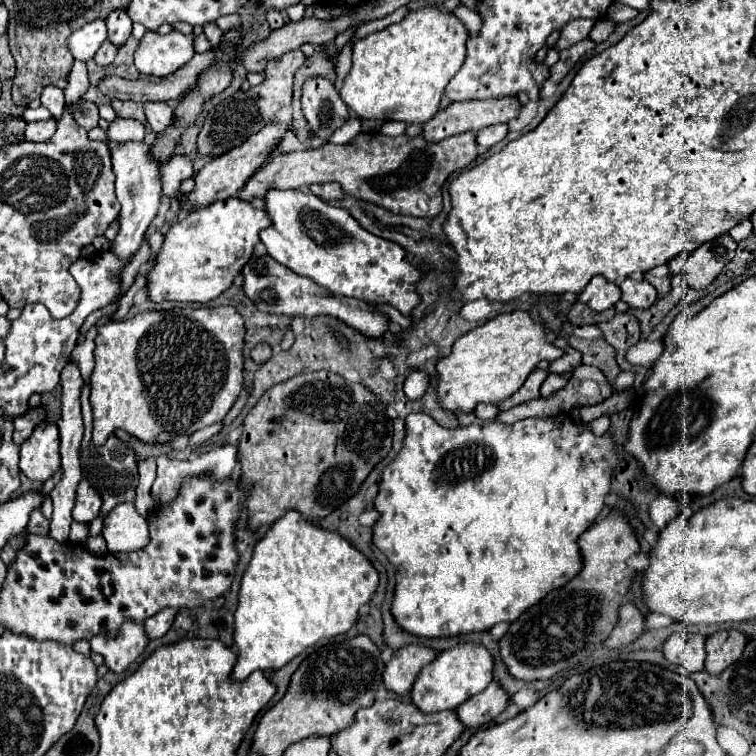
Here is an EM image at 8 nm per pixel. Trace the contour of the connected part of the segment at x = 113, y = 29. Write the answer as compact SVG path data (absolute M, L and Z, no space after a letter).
M115 11L107 21L107 39L111 39L115 47L121 47L129 35L131 35L131 19L125 15L125 11Z

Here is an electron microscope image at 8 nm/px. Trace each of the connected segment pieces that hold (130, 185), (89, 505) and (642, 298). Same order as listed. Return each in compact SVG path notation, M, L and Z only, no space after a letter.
M117 143L111 145L111 159L113 159L113 173L117 175L115 187L117 187L117 201L121 203L121 213L119 213L119 223L121 231L119 235L111 241L111 251L115 255L121 255L121 259L129 259L135 255L139 249L145 231L153 217L157 215L159 209L159 199L161 199L161 183L159 183L159 165L151 161L149 157L149 143Z
M83 479L77 487L77 503L73 509L73 519L81 523L93 521L99 515L101 503L103 503L101 495L95 491L95 487L91 487L87 479Z
M625 279L621 285L621 299L629 305L629 307L641 307L647 309L655 303L657 299L657 291L653 285L649 285L647 281L633 281L633 279Z

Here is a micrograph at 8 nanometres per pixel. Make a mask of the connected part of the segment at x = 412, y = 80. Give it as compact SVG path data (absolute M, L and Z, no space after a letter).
M439 3L409 11L399 23L357 41L351 71L341 87L341 99L361 119L429 121L439 109L447 83L465 63L467 39L467 27Z

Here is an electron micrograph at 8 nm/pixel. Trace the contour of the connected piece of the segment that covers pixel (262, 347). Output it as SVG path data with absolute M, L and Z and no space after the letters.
M259 343L259 345L251 351L251 357L253 357L257 363L265 363L265 361L269 361L269 355L273 355L269 343Z

